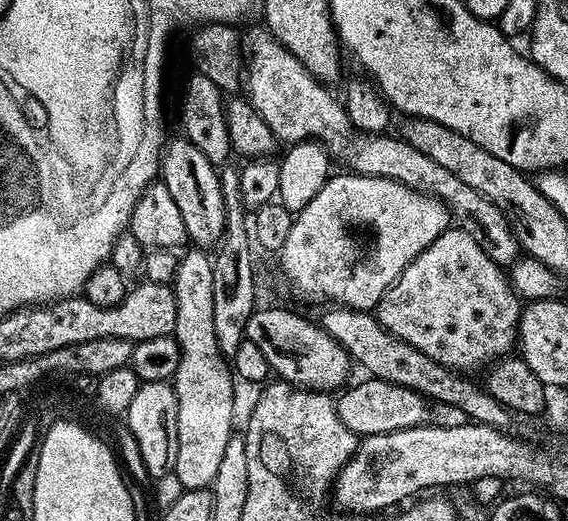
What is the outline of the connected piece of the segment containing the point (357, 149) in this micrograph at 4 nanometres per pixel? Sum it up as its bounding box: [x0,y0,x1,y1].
[243,27,520,269]

